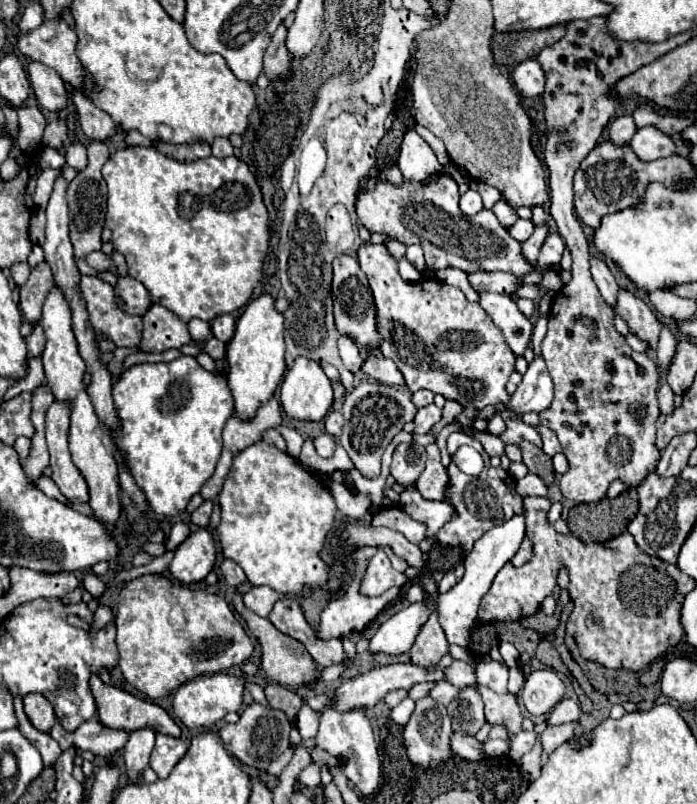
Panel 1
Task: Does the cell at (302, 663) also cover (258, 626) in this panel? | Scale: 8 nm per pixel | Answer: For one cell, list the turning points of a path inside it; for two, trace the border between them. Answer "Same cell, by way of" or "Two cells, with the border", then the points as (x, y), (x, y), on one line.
Same cell, by way of (277, 649)

